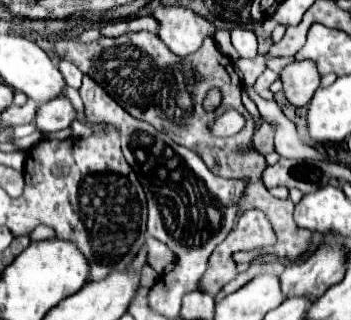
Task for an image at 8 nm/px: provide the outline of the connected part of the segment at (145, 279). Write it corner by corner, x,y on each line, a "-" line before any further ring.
146,264
146,266
142,268
142,272
140,272
140,286
146,286
146,288
150,288
150,286
154,286
156,278
158,278
156,270
154,270
152,266
148,266
148,264

